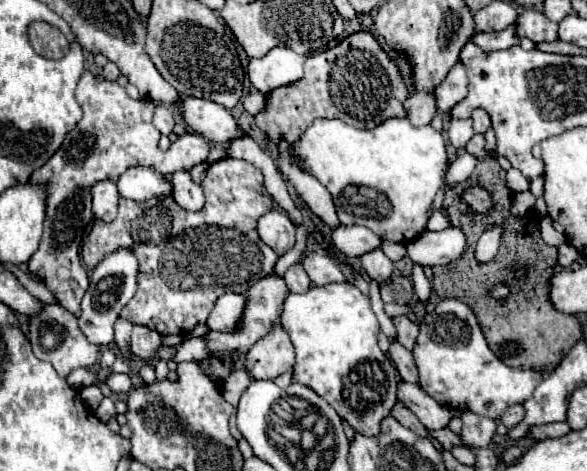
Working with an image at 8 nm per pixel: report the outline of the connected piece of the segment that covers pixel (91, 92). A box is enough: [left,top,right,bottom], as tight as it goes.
[28,70,210,316]

